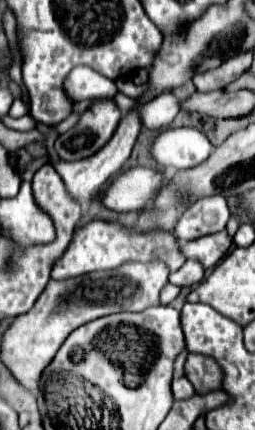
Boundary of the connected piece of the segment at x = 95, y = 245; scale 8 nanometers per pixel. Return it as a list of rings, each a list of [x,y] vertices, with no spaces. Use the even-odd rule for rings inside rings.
[[[90,221],[88,225],[76,229],[72,243],[68,245],[66,253],[58,259],[58,263],[52,267],[52,279],[62,281],[70,277],[80,277],[92,271],[108,271],[118,269],[124,263],[152,263],[158,257],[164,259],[166,267],[170,271],[178,271],[184,265],[184,257],[180,255],[180,249],[176,245],[176,239],[172,241],[172,233],[134,233],[132,229],[124,227],[122,223],[108,223],[108,221]],[[164,249],[164,257],[162,257]]]

